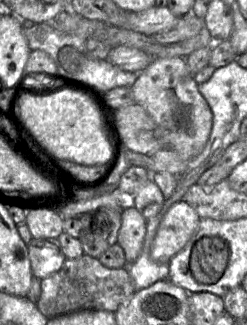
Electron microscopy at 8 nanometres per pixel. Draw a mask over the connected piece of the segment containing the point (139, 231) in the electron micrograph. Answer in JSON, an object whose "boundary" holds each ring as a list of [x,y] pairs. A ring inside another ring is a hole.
{"boundary":[[[128,206],[122,210],[122,224],[117,243],[124,250],[127,264],[134,263],[140,256],[146,231],[147,220],[135,206]]]}

